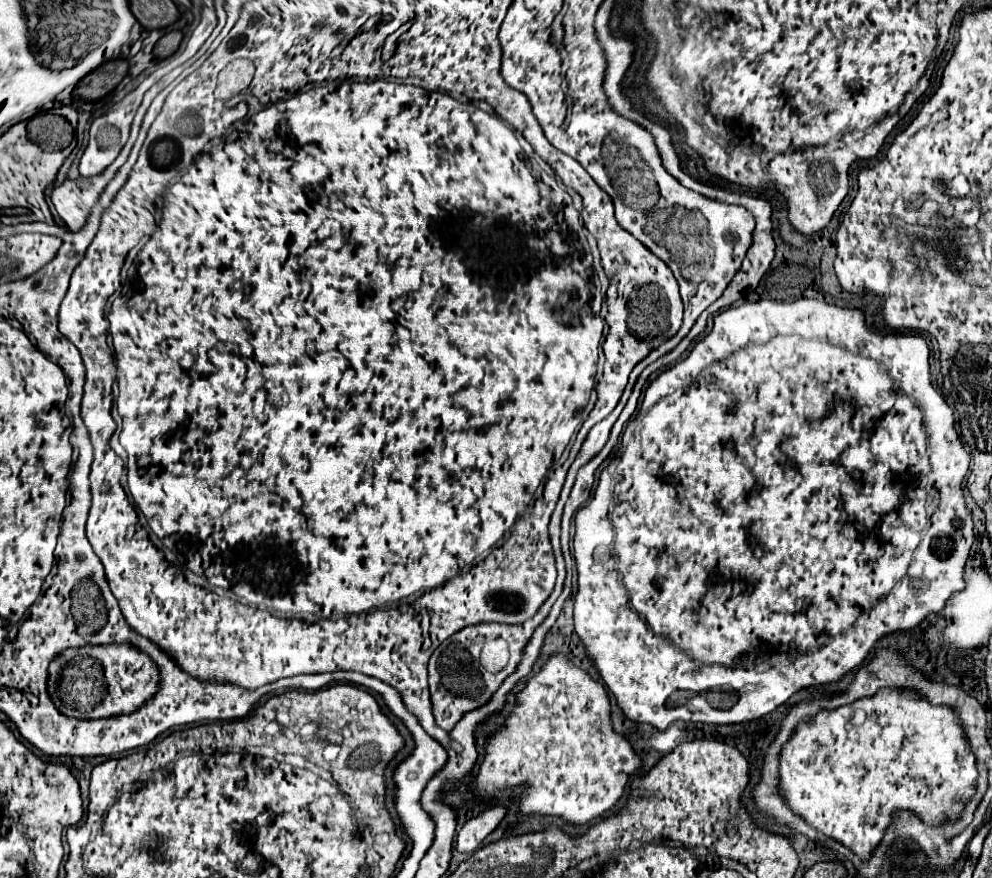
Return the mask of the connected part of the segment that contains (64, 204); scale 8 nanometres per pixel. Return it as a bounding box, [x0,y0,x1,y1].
[51,157,125,231]

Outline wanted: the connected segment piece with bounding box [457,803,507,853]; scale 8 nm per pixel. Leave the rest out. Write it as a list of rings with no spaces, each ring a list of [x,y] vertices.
[[[495,803],[485,811],[481,811],[477,817],[467,821],[459,831],[457,849],[463,853],[473,853],[479,847],[479,843],[503,821],[505,815],[507,815],[507,807],[503,803]]]

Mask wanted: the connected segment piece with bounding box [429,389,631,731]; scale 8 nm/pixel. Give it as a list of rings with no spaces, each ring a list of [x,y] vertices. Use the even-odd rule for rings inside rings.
[[[625,389],[621,401],[619,401],[617,407],[611,411],[611,415],[607,415],[601,423],[597,423],[597,425],[589,431],[587,439],[585,439],[583,445],[581,445],[581,451],[579,451],[577,459],[573,461],[573,465],[571,465],[571,469],[569,469],[569,473],[567,473],[567,479],[565,479],[565,485],[563,485],[559,503],[557,503],[553,515],[551,515],[551,523],[549,523],[549,535],[551,535],[551,545],[553,545],[553,551],[555,551],[559,575],[557,575],[557,585],[555,585],[553,593],[551,593],[549,599],[543,603],[543,607],[539,609],[539,613],[537,613],[531,621],[527,621],[527,623],[523,623],[523,625],[481,623],[479,627],[465,627],[465,631],[459,631],[459,633],[455,633],[451,639],[443,641],[443,643],[435,649],[435,653],[431,655],[431,661],[429,661],[429,689],[431,689],[431,701],[433,701],[433,715],[435,715],[437,725],[439,725],[443,731],[453,731],[453,729],[455,729],[455,723],[461,721],[465,713],[483,707],[483,705],[495,695],[495,691],[501,687],[501,683],[503,683],[511,673],[515,673],[517,665],[519,665],[521,659],[523,659],[525,645],[529,643],[533,631],[545,621],[545,617],[549,615],[553,603],[555,603],[557,597],[561,595],[563,583],[565,583],[565,561],[563,561],[561,547],[559,547],[559,531],[561,531],[561,513],[563,513],[563,505],[565,505],[565,501],[567,501],[567,497],[569,497],[569,491],[571,491],[571,487],[573,487],[573,483],[575,483],[577,471],[579,471],[591,457],[595,457],[595,455],[603,449],[603,445],[607,443],[609,431],[611,431],[613,423],[617,421],[621,409],[625,407],[629,395],[631,395],[631,391]],[[497,637],[503,637],[503,639],[509,643],[509,647],[511,647],[511,661],[509,661],[509,667],[507,667],[507,669],[503,669],[501,673],[493,675],[493,673],[487,673],[487,671],[481,667],[481,663],[479,663],[479,653],[481,653],[481,647],[483,647],[483,643],[485,643],[487,639],[497,639]]]

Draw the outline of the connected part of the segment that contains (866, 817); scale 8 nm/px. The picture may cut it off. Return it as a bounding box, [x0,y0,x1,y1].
[779,689,975,859]

